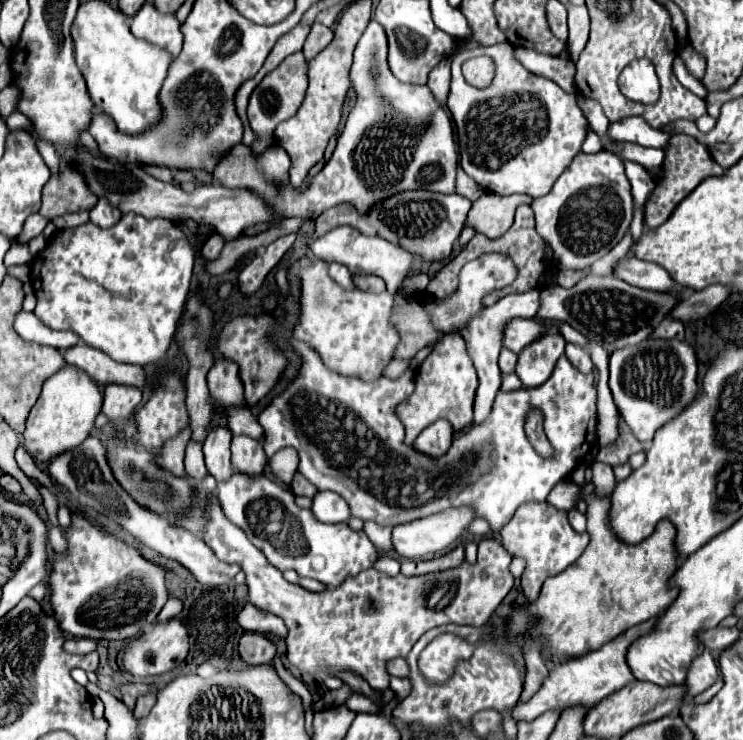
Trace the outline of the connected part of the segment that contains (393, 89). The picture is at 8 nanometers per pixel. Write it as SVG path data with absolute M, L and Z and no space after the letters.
M375 20L369 22L357 44L351 84L357 94L355 106L347 116L333 158L315 176L307 192L291 186L287 174L291 158L277 144L267 148L261 160L253 156L251 146L235 146L215 168L213 182L225 184L225 188L253 188L261 192L261 196L273 204L273 212L277 212L275 220L283 216L317 218L333 204L353 204L357 212L367 212L369 206L377 204L377 200L387 200L393 192L429 190L453 194L459 158L451 120L447 112L437 106L427 86L415 88L413 84L403 84L389 72L387 36Z

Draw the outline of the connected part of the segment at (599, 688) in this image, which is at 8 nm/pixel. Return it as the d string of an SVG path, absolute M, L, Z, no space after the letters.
M657 618L655 620L649 620L645 624L639 624L639 626L633 626L629 628L627 632L623 632L621 636L609 640L607 644L603 644L599 650L593 650L581 658L571 658L563 664L555 664L549 672L549 676L545 678L545 682L541 684L541 688L529 698L529 700L519 700L517 706L511 710L511 716L515 722L531 722L535 720L537 716L541 716L543 712L549 712L549 710L565 710L565 708L573 708L573 706L591 706L591 704L597 704L599 700L603 700L605 696L621 690L623 686L627 686L633 678L633 674L629 672L627 668L627 662L625 662L625 654L627 654L627 648L631 646L631 642L649 632L653 626L655 626Z

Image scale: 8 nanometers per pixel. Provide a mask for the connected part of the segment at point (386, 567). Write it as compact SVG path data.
M383 556L383 558L379 558L377 562L375 562L375 566L373 568L377 568L377 570L381 570L381 572L387 572L389 576L397 576L399 574L399 560L397 558L389 558L389 556Z

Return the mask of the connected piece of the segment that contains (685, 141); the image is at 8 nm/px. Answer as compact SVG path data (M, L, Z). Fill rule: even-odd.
M673 134L669 138L669 148L663 148L665 152L665 160L663 160L663 176L657 178L657 184L655 184L655 190L653 194L647 198L647 204L645 204L645 226L649 230L655 230L657 226L661 226L669 216L671 212L675 210L675 206L691 192L695 190L701 180L709 178L709 176L721 176L723 174L723 168L711 160L711 154L707 150L707 146L703 146L701 142L697 142L693 136L687 136L687 134Z

